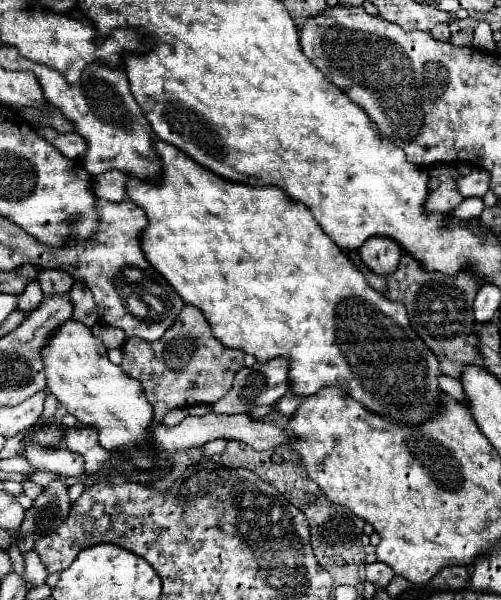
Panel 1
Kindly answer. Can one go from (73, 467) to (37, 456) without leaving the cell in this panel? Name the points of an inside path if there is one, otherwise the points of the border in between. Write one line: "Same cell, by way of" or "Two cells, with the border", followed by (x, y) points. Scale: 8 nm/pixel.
Same cell, by way of (55, 460)

